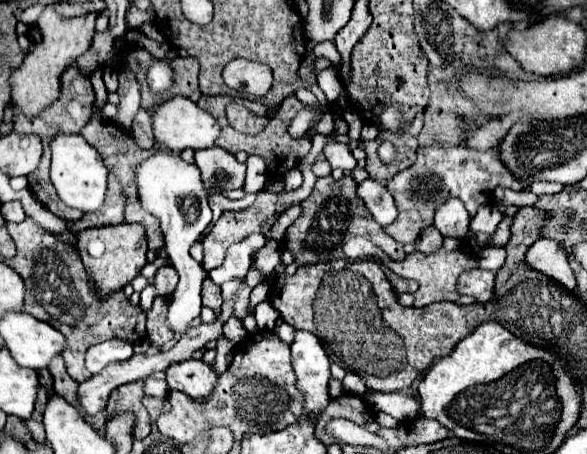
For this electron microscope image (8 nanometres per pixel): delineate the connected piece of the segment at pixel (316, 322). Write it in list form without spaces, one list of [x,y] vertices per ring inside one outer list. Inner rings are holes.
[[[542,208],[518,210],[510,228],[512,238],[506,244],[506,264],[496,272],[494,298],[486,304],[460,306],[452,302],[438,302],[424,308],[406,308],[396,300],[394,288],[376,260],[358,260],[350,262],[350,266],[344,260],[334,260],[298,266],[292,276],[282,272],[270,286],[270,302],[286,324],[296,330],[316,334],[326,346],[330,360],[344,370],[358,374],[370,390],[404,392],[410,388],[418,372],[432,366],[436,356],[446,356],[456,342],[470,334],[476,326],[498,318],[498,314],[502,314],[502,298],[506,298],[510,290],[542,282],[542,286],[550,286],[550,290],[558,290],[558,294],[570,294],[570,290],[562,284],[526,264],[526,252],[530,244],[538,240],[548,218],[550,214]],[[345,265],[346,270],[340,270]],[[330,266],[337,266],[339,270],[330,270]]]

